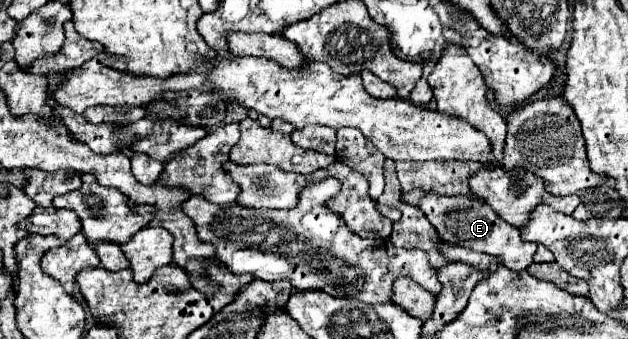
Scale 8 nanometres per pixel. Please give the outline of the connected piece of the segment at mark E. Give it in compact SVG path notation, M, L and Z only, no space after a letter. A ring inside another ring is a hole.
M409 193L409 195L403 195L403 201L417 205L427 215L431 225L437 229L439 237L447 243L495 255L501 265L505 265L507 269L513 269L513 271L523 271L533 263L537 243L521 241L519 231L513 225L509 225L507 221L503 221L483 201L475 201L469 197L437 197L431 193ZM473 203L477 203L477 205L473 207Z

